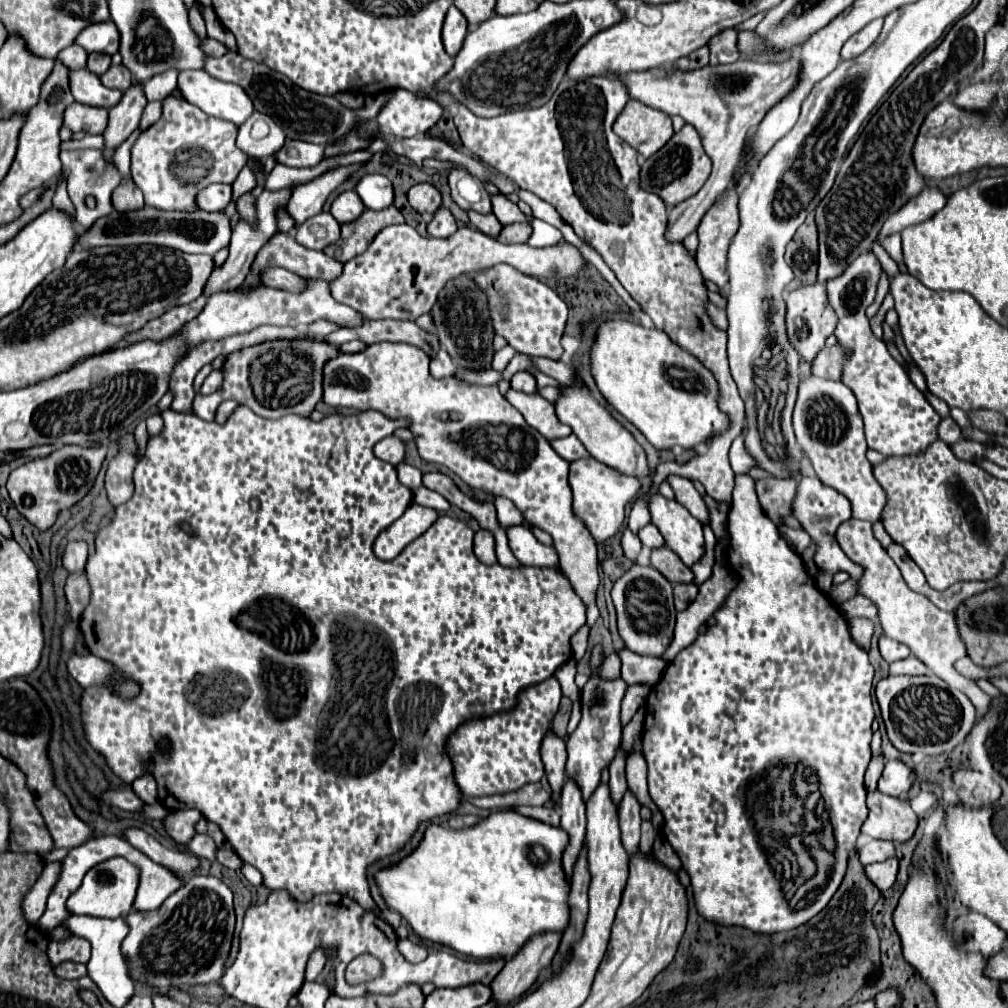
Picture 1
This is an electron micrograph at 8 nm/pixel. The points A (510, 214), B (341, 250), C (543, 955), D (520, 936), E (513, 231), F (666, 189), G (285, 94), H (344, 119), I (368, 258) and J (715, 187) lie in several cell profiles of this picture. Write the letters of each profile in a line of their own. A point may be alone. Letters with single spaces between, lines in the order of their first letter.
A
B
C
D
E
F
G H
I
J

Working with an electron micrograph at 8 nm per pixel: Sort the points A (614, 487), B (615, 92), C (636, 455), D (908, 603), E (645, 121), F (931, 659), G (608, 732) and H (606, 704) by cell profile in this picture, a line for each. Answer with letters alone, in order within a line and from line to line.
A
B
C
D F
E
G H

